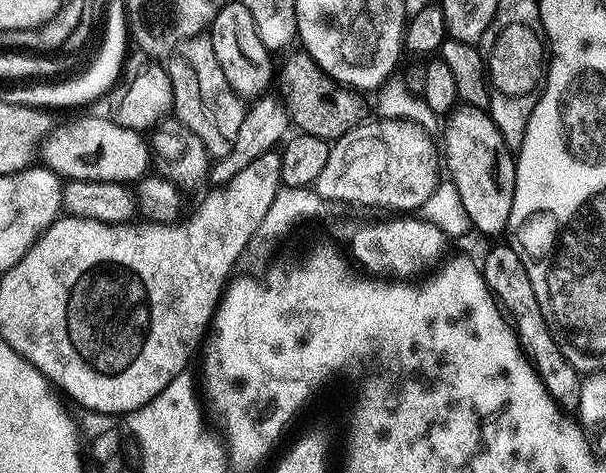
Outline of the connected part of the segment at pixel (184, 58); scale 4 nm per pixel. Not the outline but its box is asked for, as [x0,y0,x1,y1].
[166,36,246,158]

